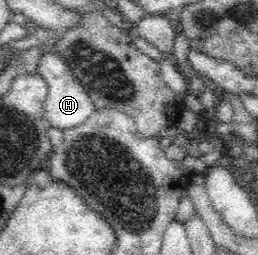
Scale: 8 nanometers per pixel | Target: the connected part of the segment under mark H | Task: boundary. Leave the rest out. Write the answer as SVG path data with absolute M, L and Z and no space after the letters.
M50 51L43 54L36 74L42 76L44 82L48 84L48 95L44 109L46 120L48 120L48 124L52 128L62 130L63 132L76 129L96 111L92 98L78 82L74 74L72 74L72 70L66 64L66 60L60 56L60 53Z

